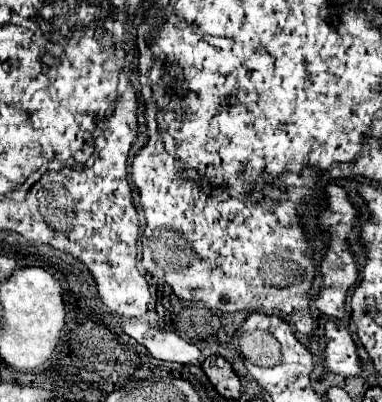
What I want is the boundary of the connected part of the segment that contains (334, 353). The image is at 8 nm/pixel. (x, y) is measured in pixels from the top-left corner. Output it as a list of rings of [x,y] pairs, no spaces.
[[[327,321],[325,323],[325,337],[327,337],[327,347],[325,347],[325,361],[323,367],[327,373],[337,373],[341,377],[357,377],[361,373],[361,361],[355,353],[355,343],[351,339],[351,333],[345,325],[337,325],[337,321]]]

